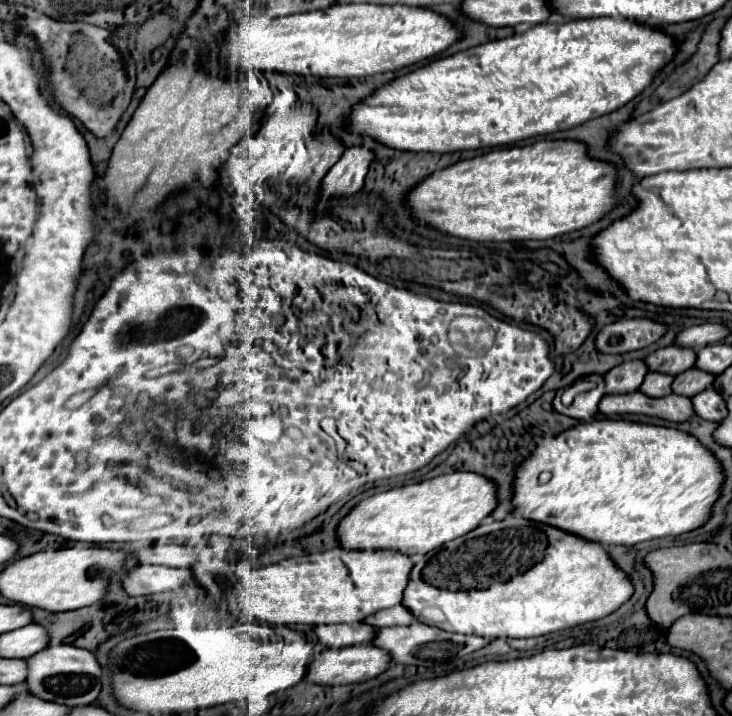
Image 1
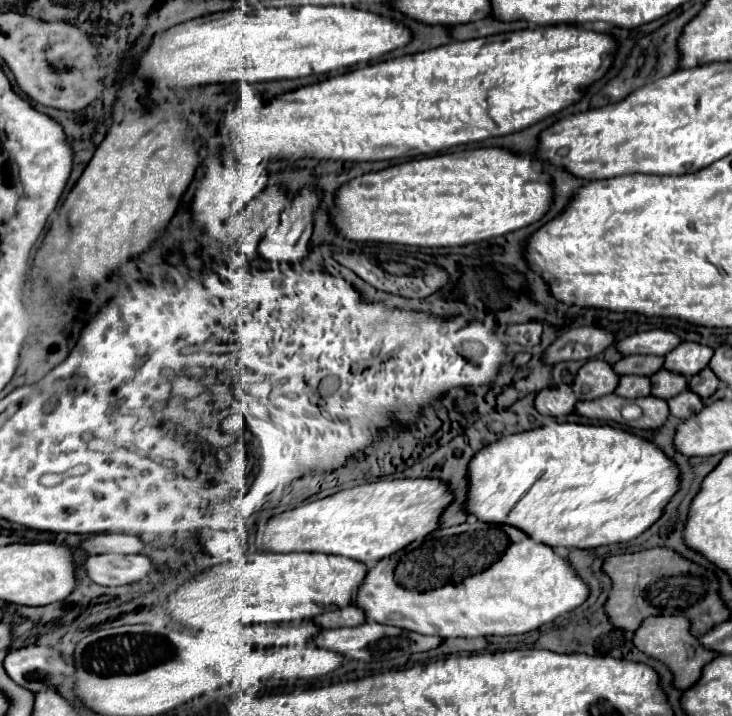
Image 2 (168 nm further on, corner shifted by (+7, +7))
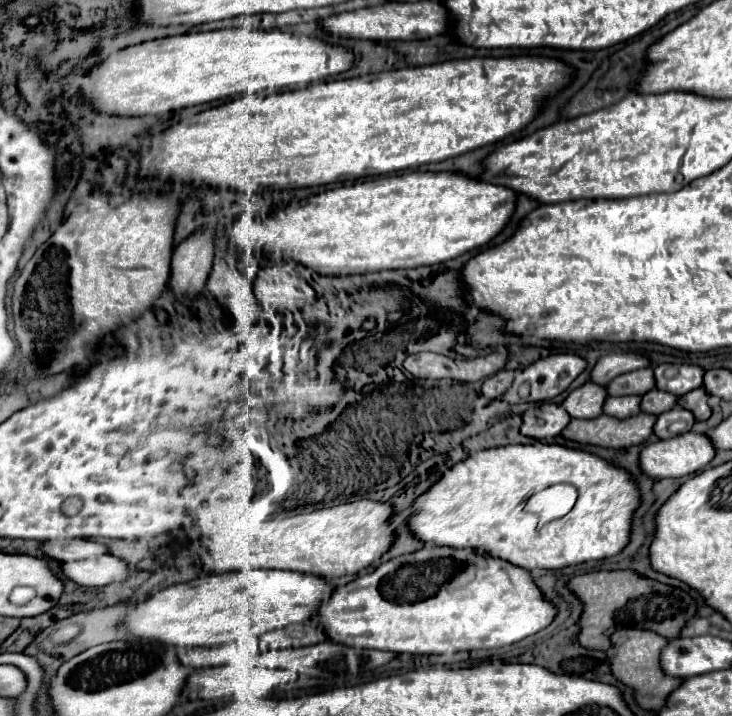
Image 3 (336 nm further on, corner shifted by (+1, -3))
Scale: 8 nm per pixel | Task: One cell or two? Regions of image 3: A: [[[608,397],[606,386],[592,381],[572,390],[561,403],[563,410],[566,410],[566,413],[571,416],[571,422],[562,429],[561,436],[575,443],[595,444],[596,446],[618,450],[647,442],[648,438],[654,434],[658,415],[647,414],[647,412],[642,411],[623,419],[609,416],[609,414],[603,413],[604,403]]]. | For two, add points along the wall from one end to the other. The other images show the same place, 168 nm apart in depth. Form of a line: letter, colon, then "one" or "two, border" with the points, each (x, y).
A: two, border (602, 413), (590, 418), (574, 417), (571, 419)

